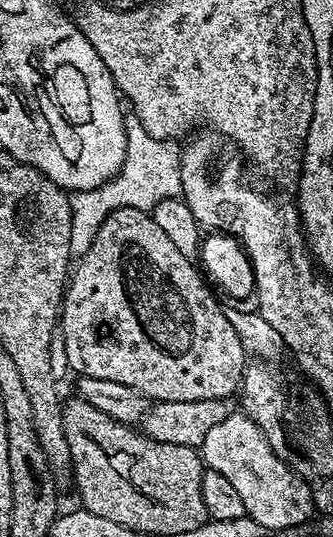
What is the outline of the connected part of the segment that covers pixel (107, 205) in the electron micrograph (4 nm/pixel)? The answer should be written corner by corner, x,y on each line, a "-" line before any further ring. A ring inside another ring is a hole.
128,115
125,119
127,150
124,164
111,180
95,190
75,191
69,195
72,216
71,254
79,258
90,248
90,242
97,233
98,226
115,209
139,209
152,211
160,201
178,199
182,190
181,151
174,140
157,139
144,130
137,116

